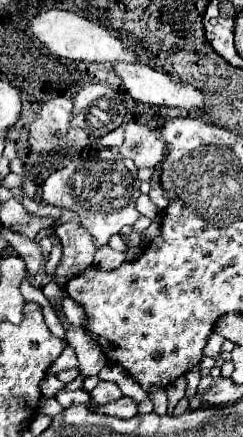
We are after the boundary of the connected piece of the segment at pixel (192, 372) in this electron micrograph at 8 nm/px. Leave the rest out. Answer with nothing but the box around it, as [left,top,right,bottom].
[185,364,200,398]

